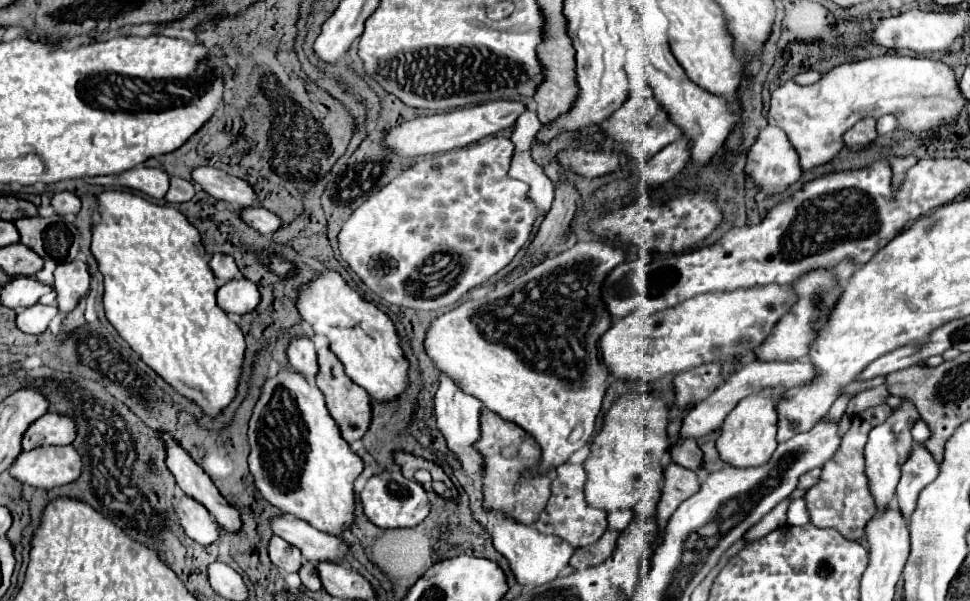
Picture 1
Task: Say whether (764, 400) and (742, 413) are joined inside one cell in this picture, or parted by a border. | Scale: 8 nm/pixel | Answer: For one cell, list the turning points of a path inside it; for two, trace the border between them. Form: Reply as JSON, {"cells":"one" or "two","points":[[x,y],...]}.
{"cells":"one","points":[[754,408]]}

